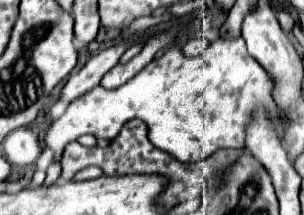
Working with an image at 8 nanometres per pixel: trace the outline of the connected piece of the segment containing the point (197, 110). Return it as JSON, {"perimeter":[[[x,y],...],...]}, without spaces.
{"perimeter":[[[241,37],[217,39],[195,59],[185,57],[177,47],[169,47],[159,59],[151,61],[119,89],[109,91],[95,87],[73,101],[67,111],[51,123],[45,143],[53,151],[53,161],[61,161],[65,145],[75,141],[79,135],[89,133],[97,139],[103,137],[111,141],[123,123],[137,117],[147,123],[149,137],[155,147],[183,163],[203,161],[217,149],[241,149],[245,141],[247,115],[257,107],[267,107],[271,111],[271,119],[281,135],[271,87],[271,75],[259,67],[251,55],[247,55],[245,41]]]}

